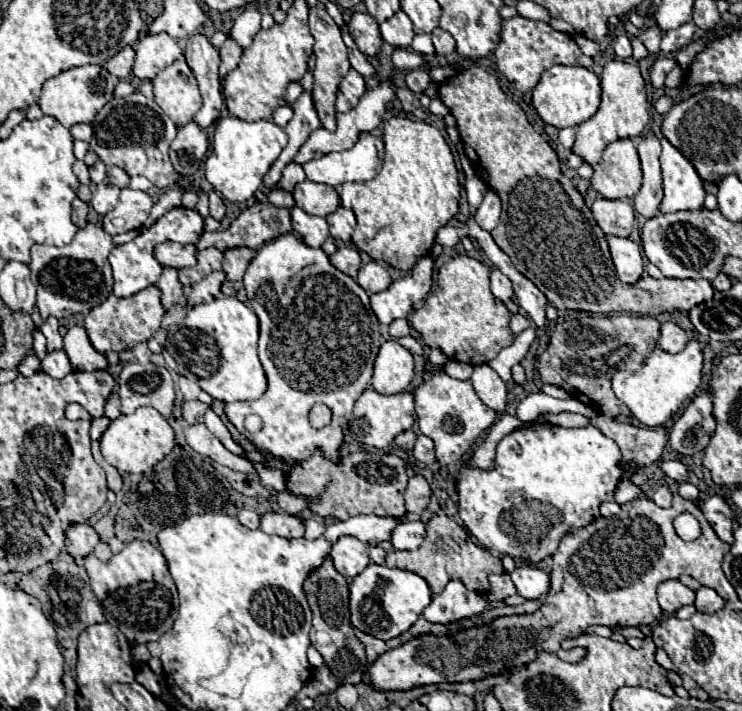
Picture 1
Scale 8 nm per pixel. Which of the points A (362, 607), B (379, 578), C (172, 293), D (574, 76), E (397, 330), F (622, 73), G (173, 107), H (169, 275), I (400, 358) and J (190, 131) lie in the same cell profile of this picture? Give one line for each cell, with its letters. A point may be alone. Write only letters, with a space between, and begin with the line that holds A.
A B
C H
D
E
F
G
I
J

